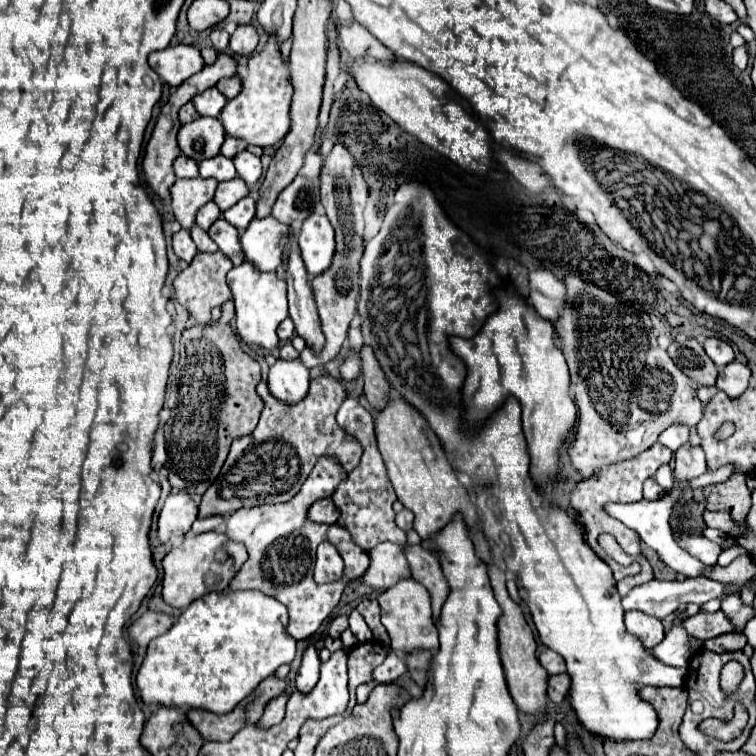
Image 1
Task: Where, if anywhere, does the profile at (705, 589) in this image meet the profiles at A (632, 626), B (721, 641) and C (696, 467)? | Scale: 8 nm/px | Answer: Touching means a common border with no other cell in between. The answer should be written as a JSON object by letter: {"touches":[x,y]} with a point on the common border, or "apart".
{"A":{"touches":[644,613]},"B":"apart","C":"apart"}

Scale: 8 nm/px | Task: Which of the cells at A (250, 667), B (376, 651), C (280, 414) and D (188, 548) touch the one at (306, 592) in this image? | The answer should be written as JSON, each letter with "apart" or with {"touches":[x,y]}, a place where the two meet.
{"A":{"touches":[273,599]},"B":"apart","C":{"touches":[299,488]},"D":{"touches":[246,552]}}

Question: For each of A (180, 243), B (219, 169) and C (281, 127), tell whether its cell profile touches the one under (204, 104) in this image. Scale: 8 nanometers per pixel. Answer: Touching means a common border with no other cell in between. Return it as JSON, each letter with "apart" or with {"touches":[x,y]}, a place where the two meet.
{"A":"apart","B":"apart","C":{"touches":[221,108]}}

